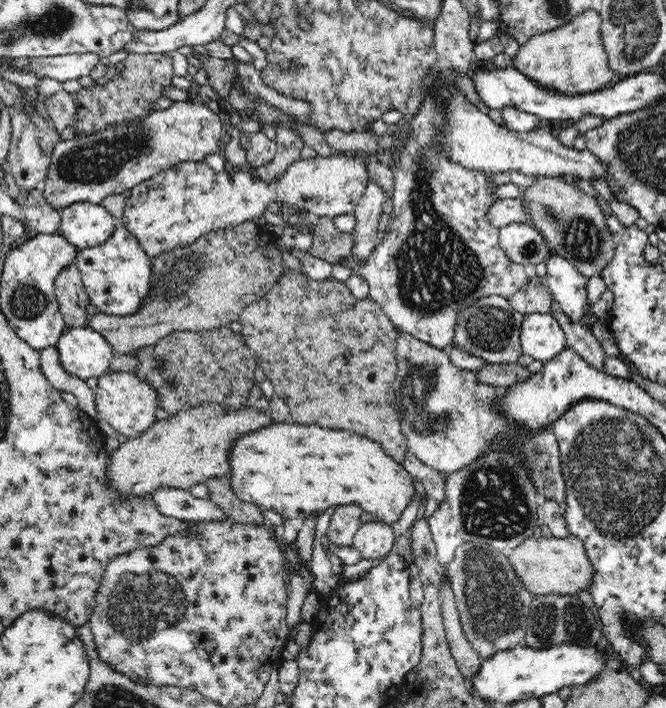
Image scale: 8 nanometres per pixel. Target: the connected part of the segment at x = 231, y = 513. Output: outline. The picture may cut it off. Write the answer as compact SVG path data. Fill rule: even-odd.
M228 475L210 477L204 482L208 491L207 499L221 511L237 522L262 526L263 518L261 507L250 502L240 500L231 489Z

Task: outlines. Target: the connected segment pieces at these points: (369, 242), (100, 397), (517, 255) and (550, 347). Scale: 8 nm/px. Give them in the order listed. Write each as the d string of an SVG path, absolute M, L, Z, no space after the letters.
M369 179L362 197L353 212L357 218L357 225L352 231L354 234L354 248L352 253L358 259L365 259L378 242L375 239L378 232L378 218L382 214L384 202L386 202L386 191L374 180Z
M108 370L98 377L94 394L97 420L105 420L116 432L124 434L127 438L138 436L156 422L154 416L160 404L157 392L148 381L135 373Z
M530 221L513 222L499 228L499 243L512 261L521 265L546 262L551 255L546 237Z
M528 314L520 332L522 352L543 363L556 358L567 346L559 320L552 314Z

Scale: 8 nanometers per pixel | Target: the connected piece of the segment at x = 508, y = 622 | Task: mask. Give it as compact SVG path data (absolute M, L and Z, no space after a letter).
M464 542L449 567L463 633L481 659L523 645L535 595L520 581L507 553L487 544Z

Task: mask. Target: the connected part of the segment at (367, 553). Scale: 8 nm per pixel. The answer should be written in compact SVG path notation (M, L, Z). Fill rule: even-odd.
M380 520L362 524L354 536L353 546L364 559L382 560L395 552L397 535L393 528Z

